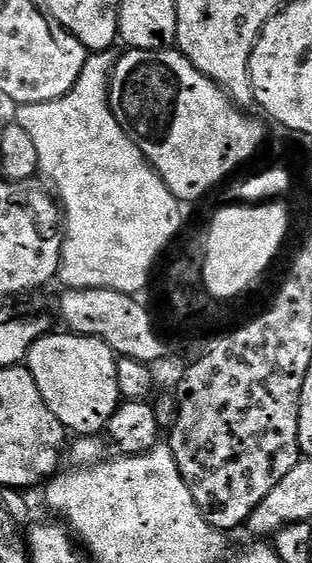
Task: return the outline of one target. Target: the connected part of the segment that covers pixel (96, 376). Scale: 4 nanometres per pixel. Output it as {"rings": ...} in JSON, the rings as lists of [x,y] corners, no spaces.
{"rings":[[[69,330],[53,331],[44,336],[34,346],[30,346],[26,367],[28,373],[34,378],[38,386],[38,394],[42,394],[42,402],[50,406],[50,414],[62,422],[62,426],[69,433],[77,437],[99,437],[105,431],[114,414],[114,410],[122,403],[122,397],[118,390],[118,356],[112,351],[106,341],[97,337],[76,335]]]}

